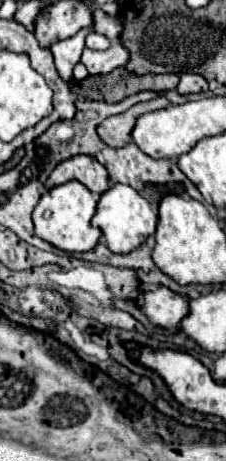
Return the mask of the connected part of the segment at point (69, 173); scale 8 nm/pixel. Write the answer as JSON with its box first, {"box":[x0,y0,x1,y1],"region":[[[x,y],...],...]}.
{"box":[45,156,109,194],"region":[[[73,156],[57,164],[57,168],[47,178],[45,188],[65,184],[73,178],[85,184],[93,194],[103,194],[109,188],[109,176],[105,166],[101,166],[95,158],[89,158],[89,156]]]}

